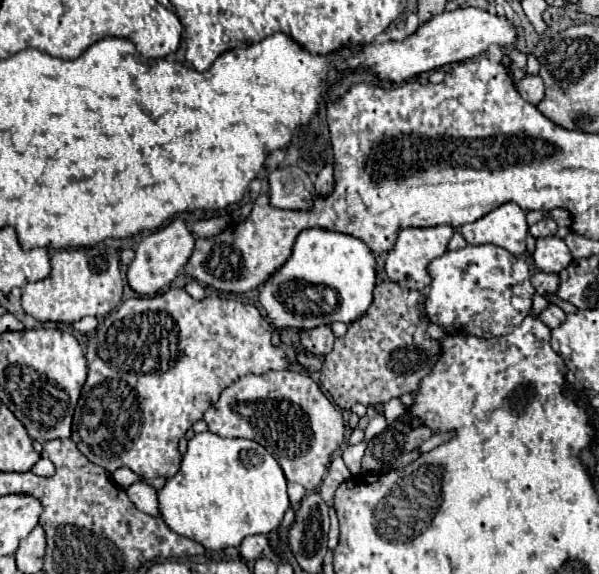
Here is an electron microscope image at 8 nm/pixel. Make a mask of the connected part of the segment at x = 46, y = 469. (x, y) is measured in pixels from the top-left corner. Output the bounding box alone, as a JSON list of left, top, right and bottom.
[32,459,54,477]

